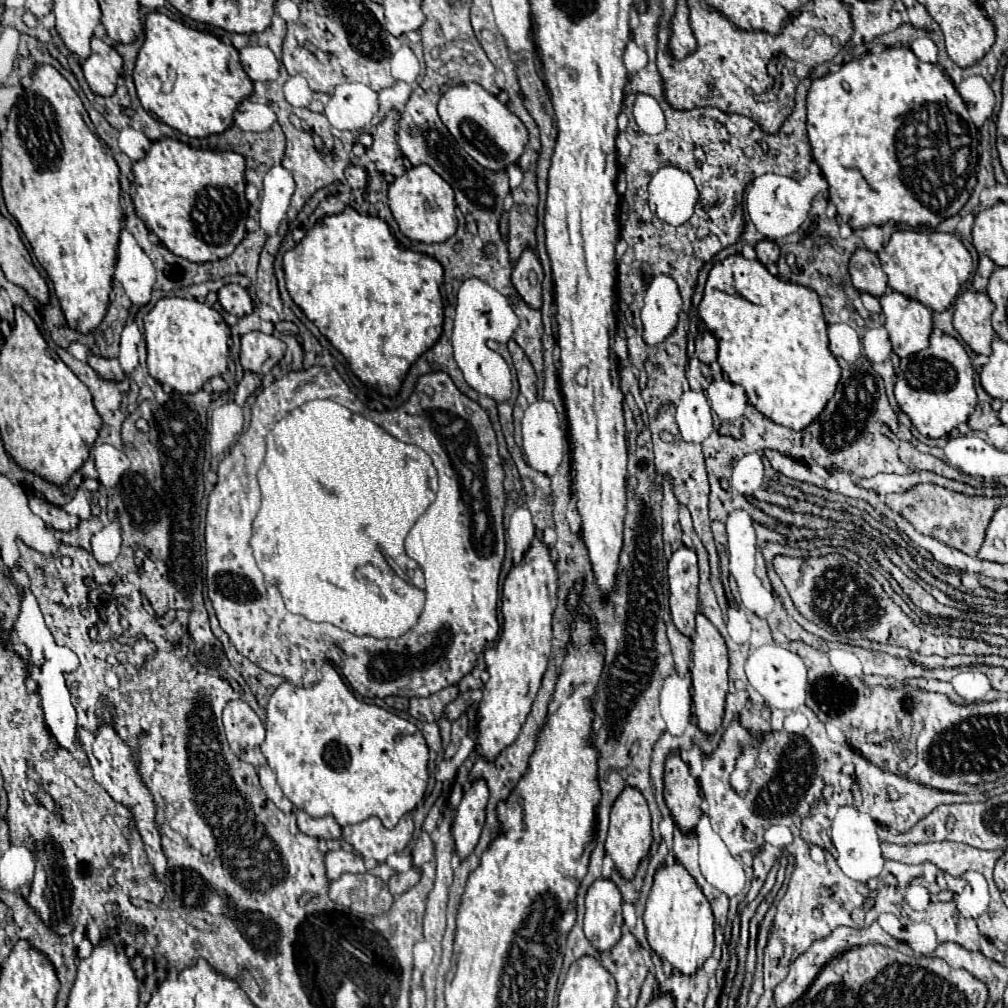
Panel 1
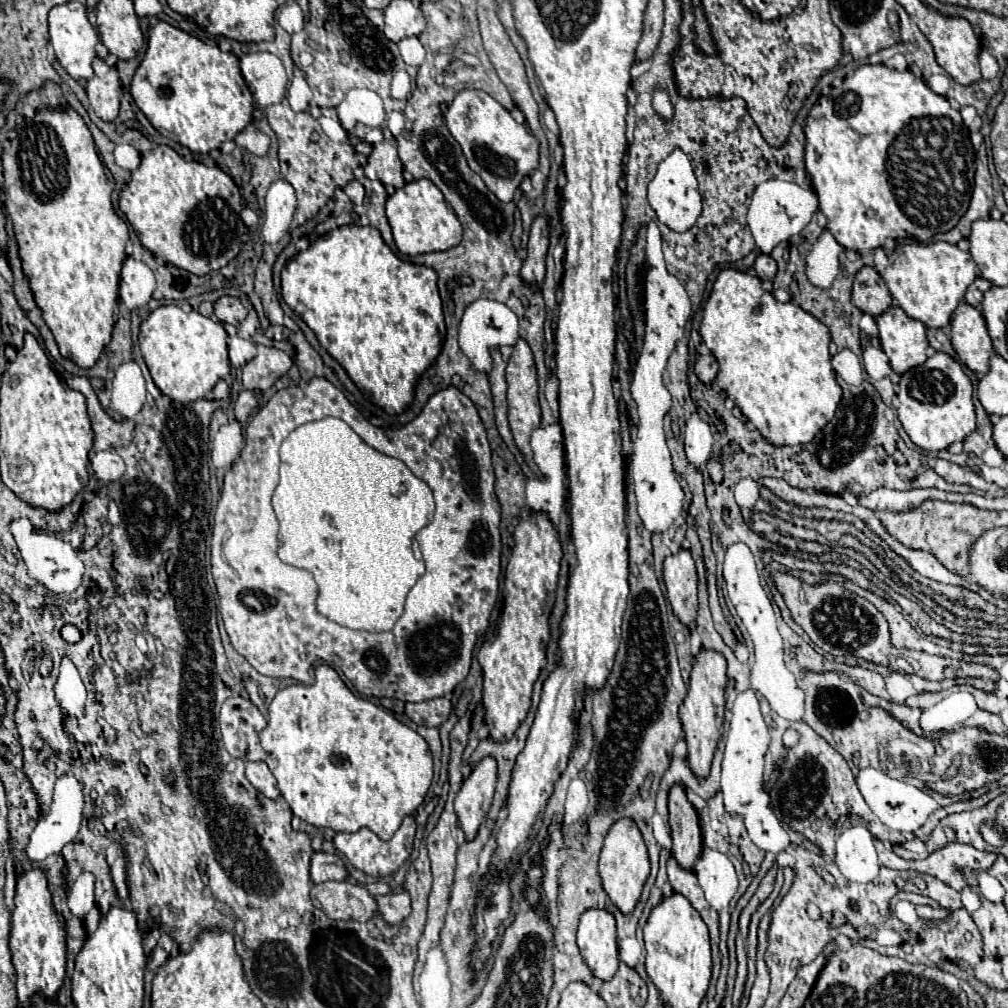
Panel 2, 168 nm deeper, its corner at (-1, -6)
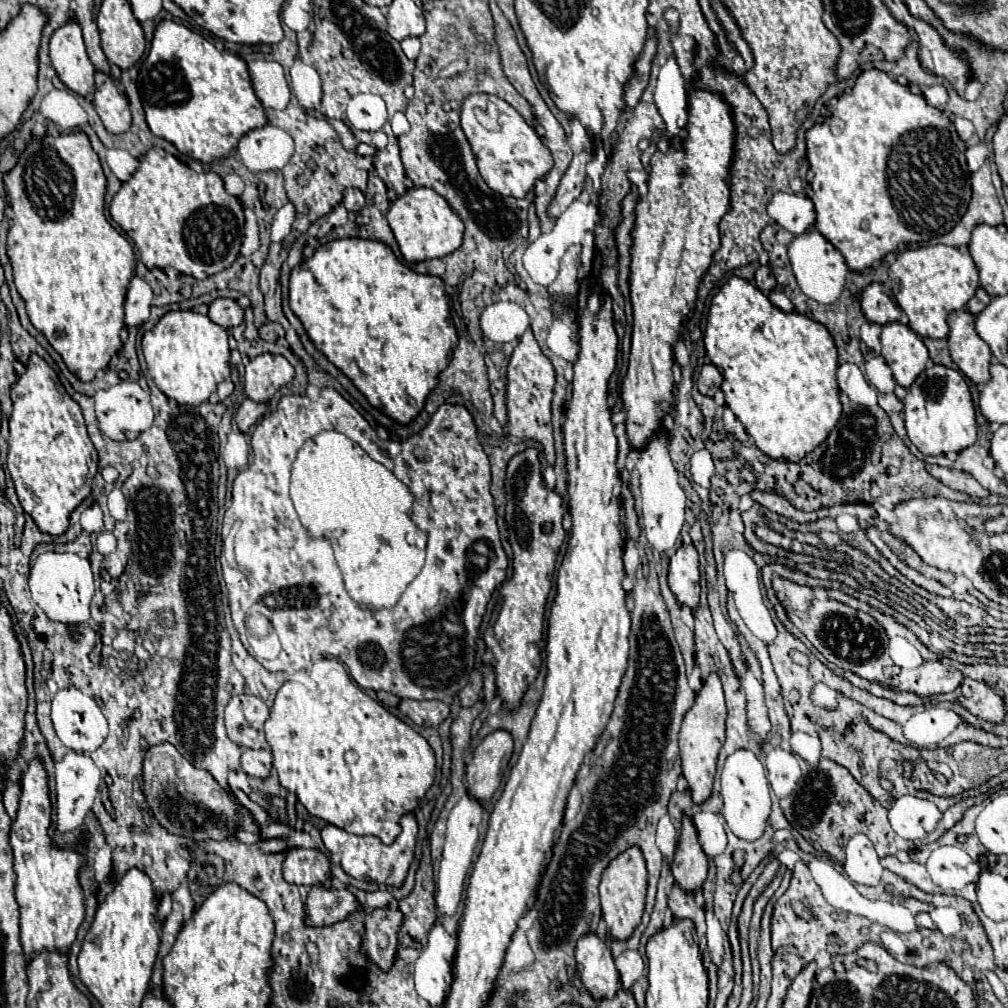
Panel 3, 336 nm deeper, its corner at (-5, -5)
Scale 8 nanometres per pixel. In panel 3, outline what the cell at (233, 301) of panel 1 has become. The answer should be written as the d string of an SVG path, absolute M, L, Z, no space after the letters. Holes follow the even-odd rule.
M215 299L209 305L207 317L223 329L233 329L243 321L243 309L233 299Z

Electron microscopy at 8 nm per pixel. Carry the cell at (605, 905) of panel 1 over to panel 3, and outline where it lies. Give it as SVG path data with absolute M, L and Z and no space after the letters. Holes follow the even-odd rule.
M583 935L577 941L575 961L577 975L595 1001L615 997L621 983L607 943L603 943L597 935Z

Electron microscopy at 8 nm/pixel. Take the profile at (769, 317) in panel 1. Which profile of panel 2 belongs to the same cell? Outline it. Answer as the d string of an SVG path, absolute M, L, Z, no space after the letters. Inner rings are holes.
M733 268L721 270L703 308L699 334L719 362L717 382L721 390L771 444L807 444L835 416L841 400L841 386L837 384L835 370L831 368L831 336L827 326L819 324L815 316L803 312L803 308L793 302L777 302L771 292L763 290L757 276Z

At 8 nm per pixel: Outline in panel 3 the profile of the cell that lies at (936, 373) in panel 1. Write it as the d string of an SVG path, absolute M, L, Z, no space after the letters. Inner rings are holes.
M929 365L909 387L905 397L905 427L911 443L927 455L963 451L977 441L975 407L963 375L943 365Z

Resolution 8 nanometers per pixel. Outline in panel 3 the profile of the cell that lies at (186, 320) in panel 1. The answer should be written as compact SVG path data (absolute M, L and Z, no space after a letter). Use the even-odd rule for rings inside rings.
M169 311L165 313L159 323L143 335L143 355L147 361L149 375L153 377L155 385L169 397L175 399L179 405L199 405L209 399L209 395L217 389L221 381L225 381L231 373L229 369L229 345L227 345L227 331L215 325L207 315L199 315L193 311Z

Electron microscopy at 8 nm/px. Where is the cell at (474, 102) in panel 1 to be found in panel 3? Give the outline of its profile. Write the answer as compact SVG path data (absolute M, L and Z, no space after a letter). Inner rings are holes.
M495 95L467 97L461 109L461 127L473 147L481 177L493 191L499 191L501 195L511 195L517 199L525 197L535 187L535 181L543 179L547 171L551 169L551 163L553 163L551 153L543 145L535 129L527 125L527 121L509 103L505 103L503 99ZM489 101L497 107L497 129L495 131L485 129L475 117L475 109L485 109Z

